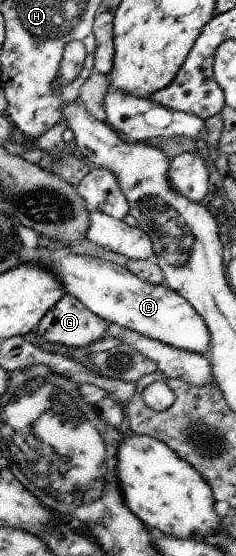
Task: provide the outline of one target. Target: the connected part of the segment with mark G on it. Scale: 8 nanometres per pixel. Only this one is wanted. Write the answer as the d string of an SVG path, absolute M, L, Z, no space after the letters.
M64 294L41 319L34 332L38 342L91 347L106 337L109 325L107 320L92 313L79 299Z

